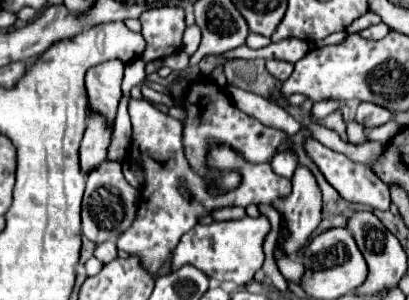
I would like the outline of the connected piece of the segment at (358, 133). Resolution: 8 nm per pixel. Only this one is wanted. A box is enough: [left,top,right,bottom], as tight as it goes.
[348,122,368,144]

